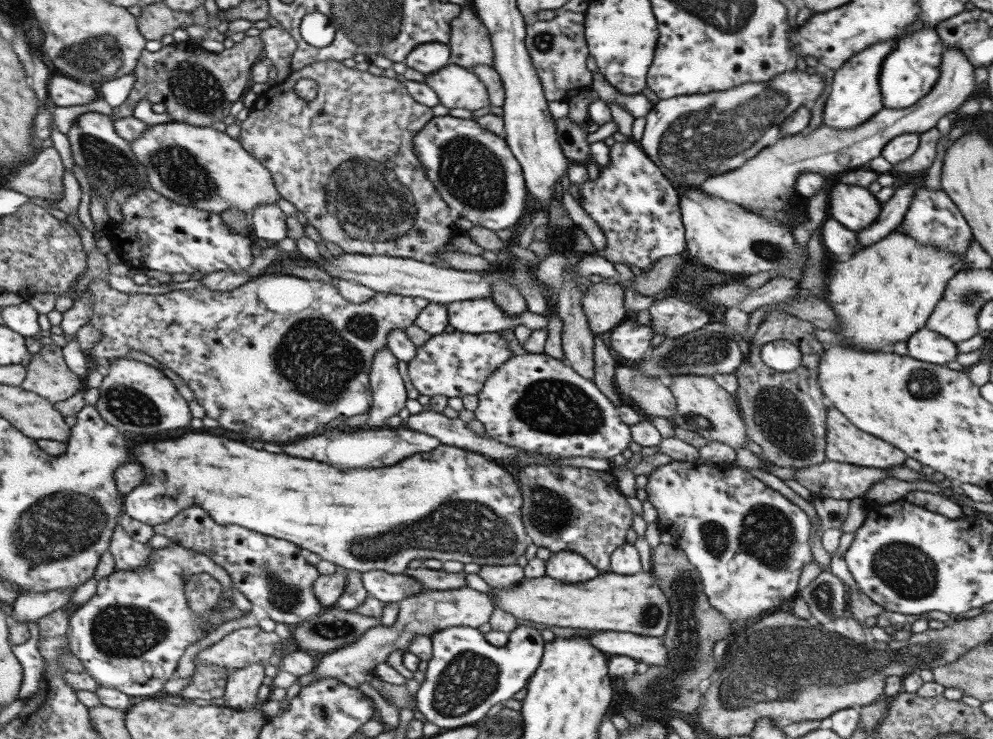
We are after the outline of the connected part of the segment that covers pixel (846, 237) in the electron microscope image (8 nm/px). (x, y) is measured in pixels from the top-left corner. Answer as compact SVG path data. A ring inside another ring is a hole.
M825 220L819 229L822 246L840 259L849 258L859 251L855 233L835 220Z

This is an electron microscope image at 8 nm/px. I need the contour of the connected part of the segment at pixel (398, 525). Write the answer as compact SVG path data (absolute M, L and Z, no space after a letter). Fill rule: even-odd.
M189 432L173 440L135 444L130 453L130 462L141 464L145 478L137 488L123 496L122 513L152 528L195 504L221 527L237 525L287 540L337 567L360 573L381 570L399 574L405 572L407 563L414 558L443 562L457 560L480 566L515 564L529 543L521 521L522 497L511 473L479 453L465 452L446 444L439 444L431 454L415 454L401 460L401 464L369 470L335 470L315 460L255 450L241 442L203 432Z

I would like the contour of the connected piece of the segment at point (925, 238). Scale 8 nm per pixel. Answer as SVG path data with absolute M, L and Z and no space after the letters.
M940 188L936 191L915 189L902 220L901 226L897 226L897 228L901 228L900 231L913 237L920 242L921 246L929 246L929 248L935 246L937 250L947 252L947 254L951 252L951 254L963 257L970 245L969 241L972 239L972 232L966 220Z

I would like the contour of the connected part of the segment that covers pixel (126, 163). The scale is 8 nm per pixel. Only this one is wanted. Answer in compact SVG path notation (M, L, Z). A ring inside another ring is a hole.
M87 112L75 118L67 131L72 159L85 172L91 189L98 192L101 202L113 201L117 206L139 189L149 187L145 167L137 162L130 143L115 134L113 120L97 112Z

